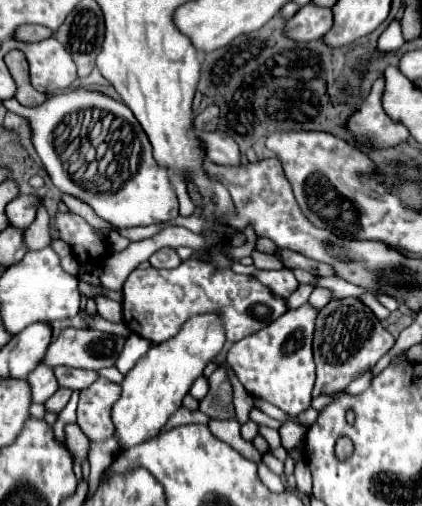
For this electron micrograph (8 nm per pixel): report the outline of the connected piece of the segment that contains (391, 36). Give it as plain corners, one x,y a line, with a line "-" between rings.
394,20
387,29
380,35
377,41
377,48
380,51
391,53
398,50
405,40
402,36
400,21

